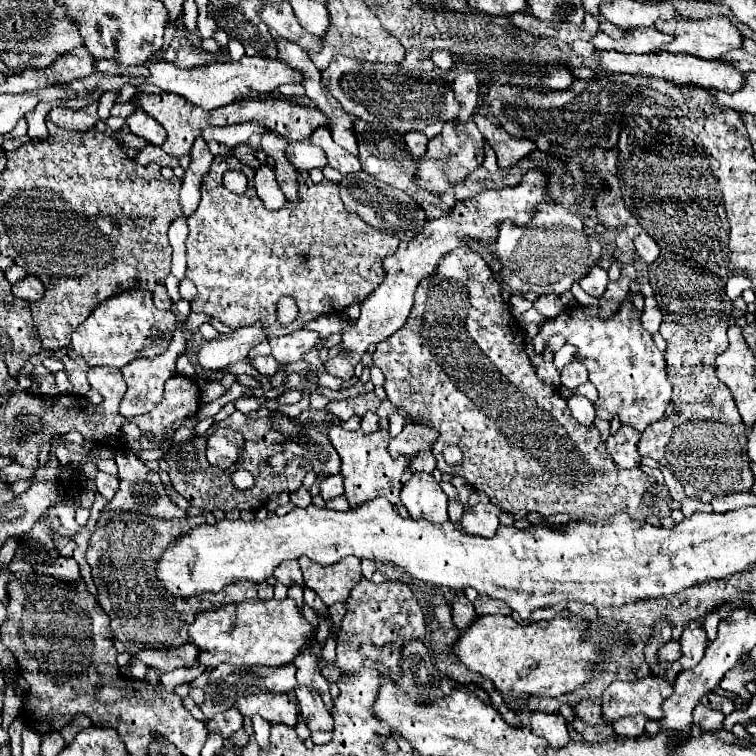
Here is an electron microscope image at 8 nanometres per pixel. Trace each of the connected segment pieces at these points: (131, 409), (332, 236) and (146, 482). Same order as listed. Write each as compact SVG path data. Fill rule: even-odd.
M179 323L177 329L175 329L175 333L173 333L171 347L163 355L159 355L155 359L135 359L133 363L129 363L127 367L121 369L121 373L125 377L125 383L129 387L127 393L125 393L125 397L123 397L123 401L121 401L121 407L119 407L119 411L121 411L123 417L133 419L133 417L139 417L139 415L145 415L145 413L153 411L159 405L159 401L163 397L163 385L165 385L165 381L171 375L175 375L175 361L185 351L185 341L187 341L185 339L185 329Z
M217 155L211 163L211 169L201 181L201 203L187 217L187 279L197 287L197 297L191 303L193 313L205 313L219 319L231 329L255 325L257 321L267 327L267 337L281 337L291 331L303 329L309 319L317 315L341 313L353 303L363 303L381 283L381 261L397 251L399 239L385 235L367 223L363 223L355 213L347 213L339 199L339 185L323 179L315 185L309 181L307 173L299 173L299 205L285 203L279 211L267 211L253 187L255 171L243 165L233 155ZM225 171L243 171L247 175L247 191L233 193L225 189L221 177ZM303 255L309 255L309 261L301 261ZM281 297L293 297L299 309L297 319L289 327L281 327L277 321L277 301Z
M117 449L115 451L115 463L119 467L121 485L119 485L119 491L115 493L115 497L111 499L111 503L107 503L107 507L102 510L102 513L108 512L110 509L123 509L123 511L155 515L155 517L161 517L161 519L183 519L183 517L187 517L187 513L183 509L179 509L177 505L173 505L169 501L169 497L165 495L165 489L163 489L159 473L149 469L145 463L141 463L135 457L133 451Z

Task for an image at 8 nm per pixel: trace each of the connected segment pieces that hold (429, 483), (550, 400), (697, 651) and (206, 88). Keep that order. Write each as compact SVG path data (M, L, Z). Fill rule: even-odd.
M413 473L401 489L401 501L411 519L425 519L437 525L449 521L447 495L429 473Z
M459 247L459 251L443 255L433 275L419 283L405 327L377 345L373 363L385 375L383 387L389 401L405 415L423 419L429 427L439 431L439 439L433 447L437 469L451 477L465 477L471 487L485 491L489 499L507 513L521 509L537 511L541 517L567 513L571 521L579 521L585 515L611 517L621 511L641 521L650 513L659 519L670 516L667 487L660 485L660 490L652 487L641 469L625 471L615 467L599 429L579 423L571 415L565 399L557 395L557 389L537 379L535 367L525 353L525 337L501 297L499 281L479 253ZM449 445L457 445L463 451L461 465L447 465L443 461L441 453ZM645 491L656 496L652 506L642 502Z
M687 621L685 623L685 629L681 633L681 639L679 639L679 645L681 645L681 667L683 669L691 669L695 667L695 663L699 663L699 659L703 657L705 653L705 647L707 647L707 635L701 627L699 621Z
M243 55L243 59L239 59L239 61L213 63L209 67L197 67L197 69L179 69L167 61L157 61L151 65L151 75L143 81L161 87L167 93L177 93L177 95L185 97L187 101L191 101L193 105L199 105L199 107L211 111L211 109L229 105L237 99L251 97L253 93L261 93L261 95L273 93L279 85L299 81L299 77L283 61Z

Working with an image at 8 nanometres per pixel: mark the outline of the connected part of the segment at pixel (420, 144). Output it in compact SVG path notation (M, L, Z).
M421 131L405 133L403 139L405 139L405 143L407 143L409 153L411 153L415 159L417 159L419 155L423 155L423 151L425 151L425 143L427 143L427 137L425 137Z

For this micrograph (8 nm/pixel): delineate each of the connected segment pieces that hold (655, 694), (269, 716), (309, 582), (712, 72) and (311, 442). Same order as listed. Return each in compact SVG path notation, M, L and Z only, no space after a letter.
M661 677L641 681L613 681L603 695L603 723L615 723L627 715L643 713L649 719L661 719L661 703L673 687Z
M243 695L235 701L235 709L243 717L253 717L261 715L265 721L271 723L285 723L285 725L295 725L297 723L297 705L289 699L289 695Z
M299 559L305 585L313 589L325 605L345 601L361 579L361 561L359 559L341 559L331 567L311 563L311 559Z
M595 51L595 57L599 61L599 67L605 73L629 73L629 75L643 75L643 77L659 77L665 81L673 81L677 85L701 85L707 89L717 89L725 93L735 93L743 87L743 73L733 67L731 63L725 63L723 59L695 59L693 55L683 55L683 53L669 53L669 51L659 51L659 53L647 53L647 55L627 55L627 53L617 53L617 51Z
M277 413L273 417L275 429L289 437L287 451L293 455L301 455L311 461L313 471L319 475L335 475L341 471L339 455L327 437L327 425L295 425L289 417Z

